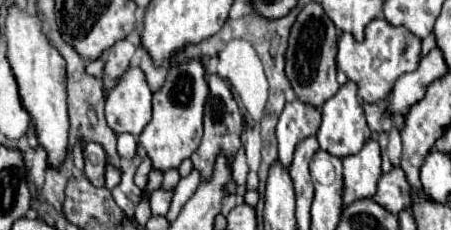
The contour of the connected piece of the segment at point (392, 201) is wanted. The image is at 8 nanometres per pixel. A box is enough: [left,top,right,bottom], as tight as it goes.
[372,167,412,213]

